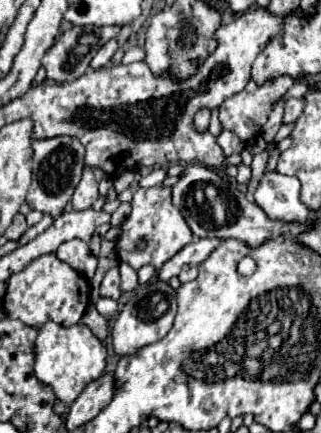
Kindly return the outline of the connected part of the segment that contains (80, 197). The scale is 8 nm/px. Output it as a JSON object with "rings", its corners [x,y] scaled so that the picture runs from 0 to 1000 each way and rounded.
{"rings":[[[262,390],[262,404],[224,450],[224,473],[237,487],[262,487],[262,483],[280,483],[299,460],[305,460],[305,418],[287,390]]]}

